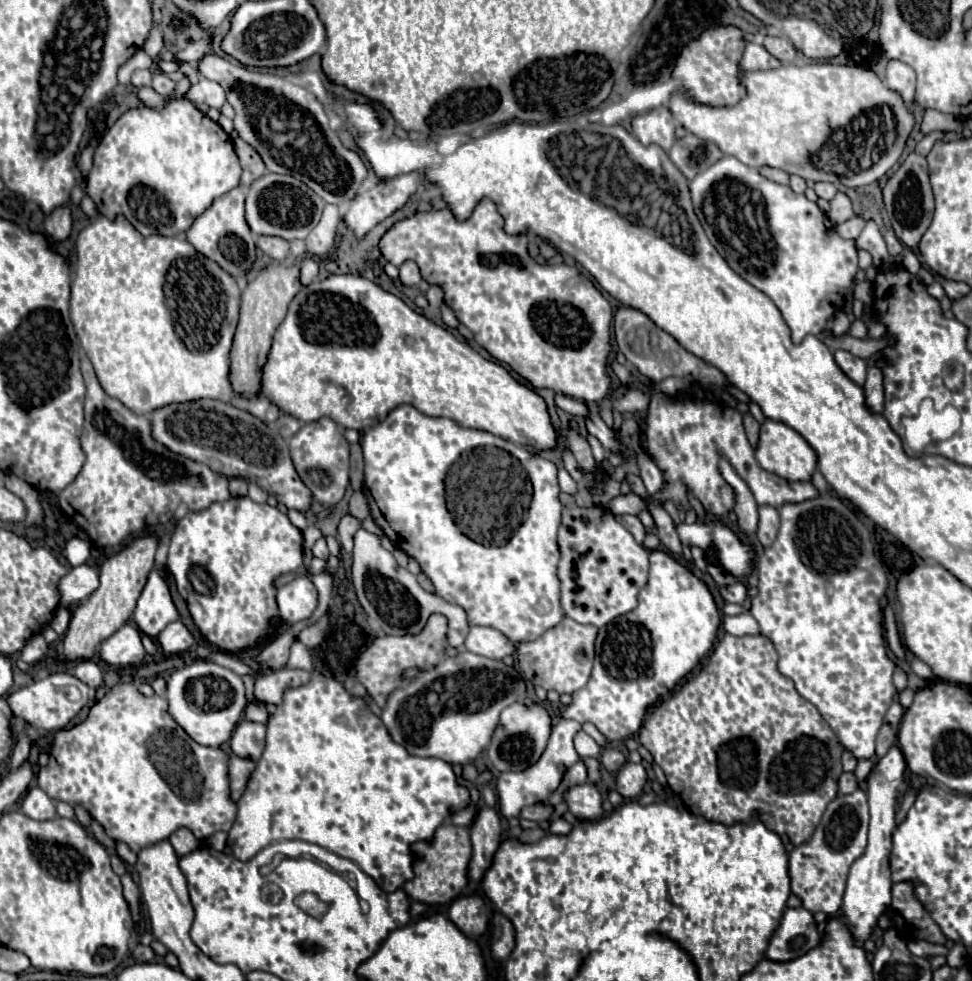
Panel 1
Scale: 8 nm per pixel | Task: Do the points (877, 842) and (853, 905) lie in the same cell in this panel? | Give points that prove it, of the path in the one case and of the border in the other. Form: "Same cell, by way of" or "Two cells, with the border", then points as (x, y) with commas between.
Same cell, by way of (854, 881)

